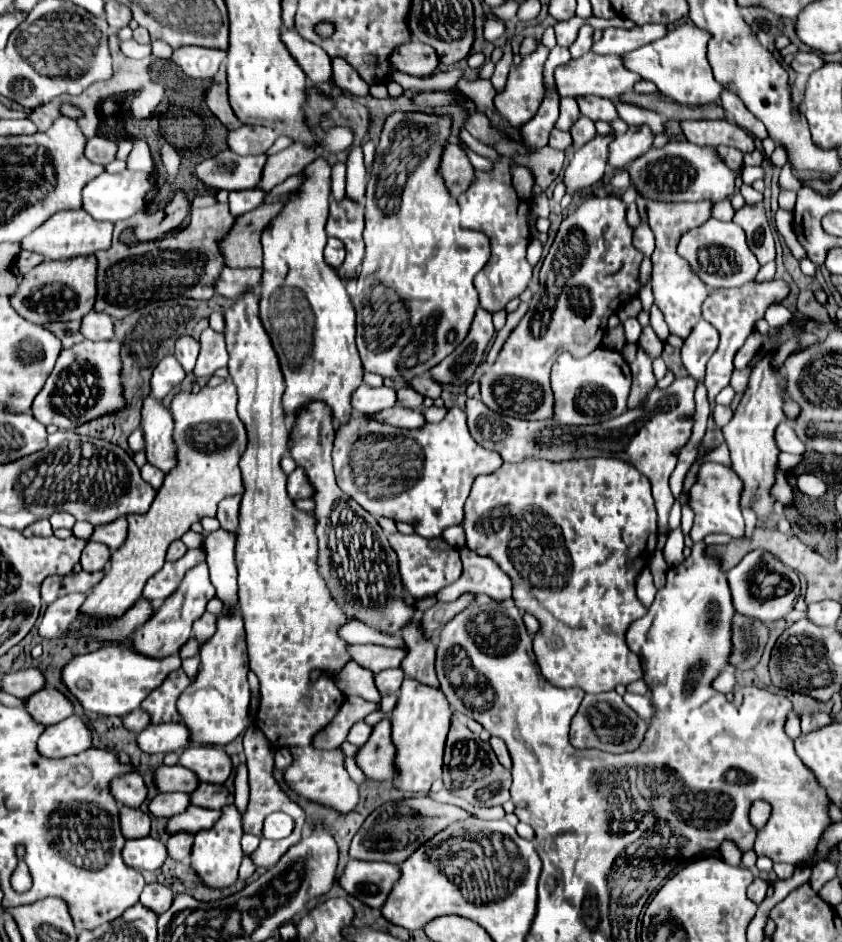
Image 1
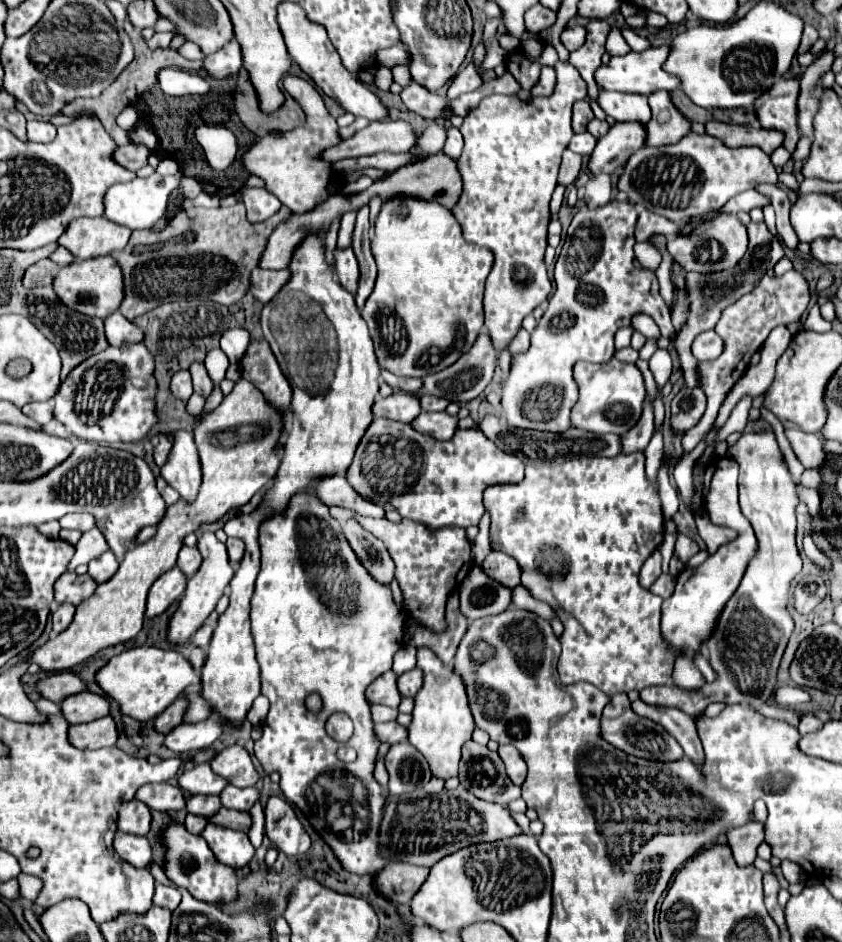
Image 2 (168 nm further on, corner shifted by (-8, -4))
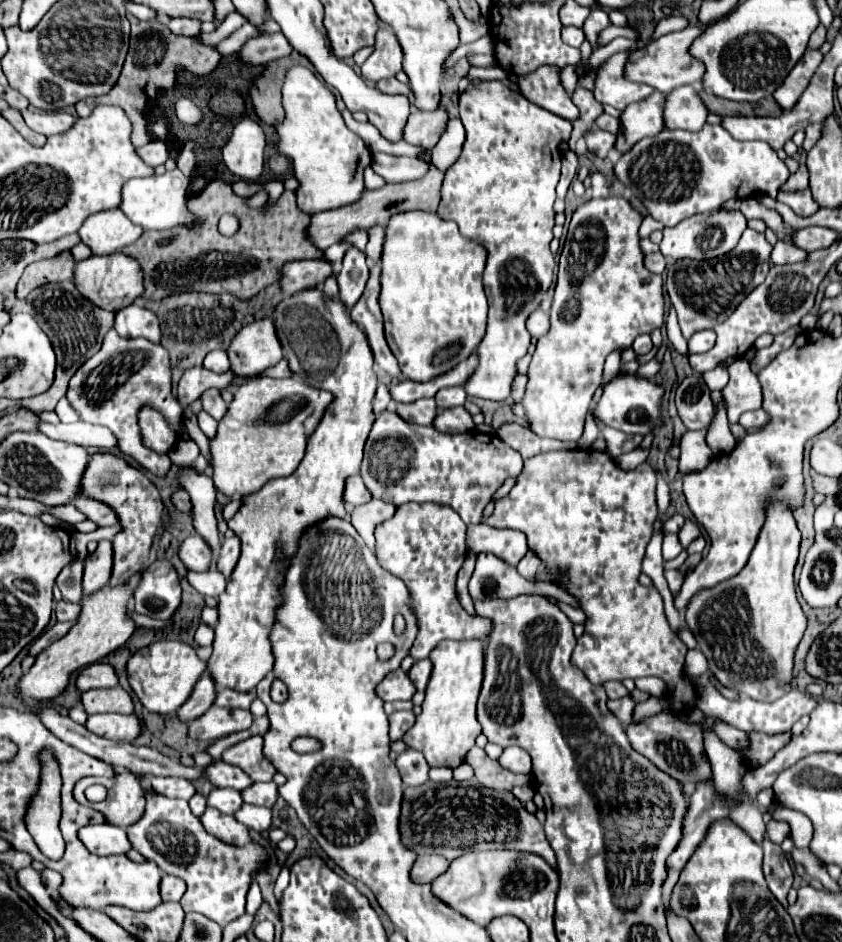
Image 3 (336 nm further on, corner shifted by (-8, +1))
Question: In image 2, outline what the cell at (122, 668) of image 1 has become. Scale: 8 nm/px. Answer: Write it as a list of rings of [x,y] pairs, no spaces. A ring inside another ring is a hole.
[[[139,646],[113,656],[101,670],[95,672],[95,680],[101,690],[117,702],[123,716],[131,716],[139,722],[155,718],[169,702],[189,686],[199,686],[199,678],[193,672],[191,662],[177,650],[163,650],[153,646]]]

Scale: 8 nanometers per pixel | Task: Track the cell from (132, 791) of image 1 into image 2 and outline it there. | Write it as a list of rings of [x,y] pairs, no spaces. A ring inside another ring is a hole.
[[[145,784],[137,790],[135,798],[143,804],[147,804],[151,810],[159,812],[177,812],[185,808],[185,798],[179,786],[175,784]]]

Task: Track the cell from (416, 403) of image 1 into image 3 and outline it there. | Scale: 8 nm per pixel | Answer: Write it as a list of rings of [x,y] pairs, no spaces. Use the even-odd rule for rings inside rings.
[[[461,385],[457,387],[447,387],[447,389],[441,389],[437,395],[435,395],[435,401],[437,401],[437,407],[439,409],[449,409],[449,407],[457,407],[457,405],[463,405],[465,403],[465,389]]]

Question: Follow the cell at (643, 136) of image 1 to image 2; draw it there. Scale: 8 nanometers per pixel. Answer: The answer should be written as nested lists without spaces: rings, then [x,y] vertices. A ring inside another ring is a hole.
[[[659,90],[649,96],[649,106],[653,110],[647,122],[647,146],[667,146],[679,142],[689,132],[689,120],[679,114],[679,110],[669,104],[669,92]]]

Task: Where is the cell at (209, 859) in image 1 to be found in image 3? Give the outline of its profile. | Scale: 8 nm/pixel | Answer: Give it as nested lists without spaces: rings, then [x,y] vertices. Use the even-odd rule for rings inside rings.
[[[207,807],[205,813],[201,815],[201,823],[207,833],[215,835],[217,839],[233,845],[245,845],[249,841],[249,829],[239,823],[231,815],[223,815],[213,807]]]

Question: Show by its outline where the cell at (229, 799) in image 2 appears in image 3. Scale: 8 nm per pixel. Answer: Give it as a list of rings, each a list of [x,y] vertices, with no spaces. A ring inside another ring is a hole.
[[[253,783],[249,789],[241,791],[245,803],[259,807],[273,807],[277,803],[277,785],[271,783]]]

